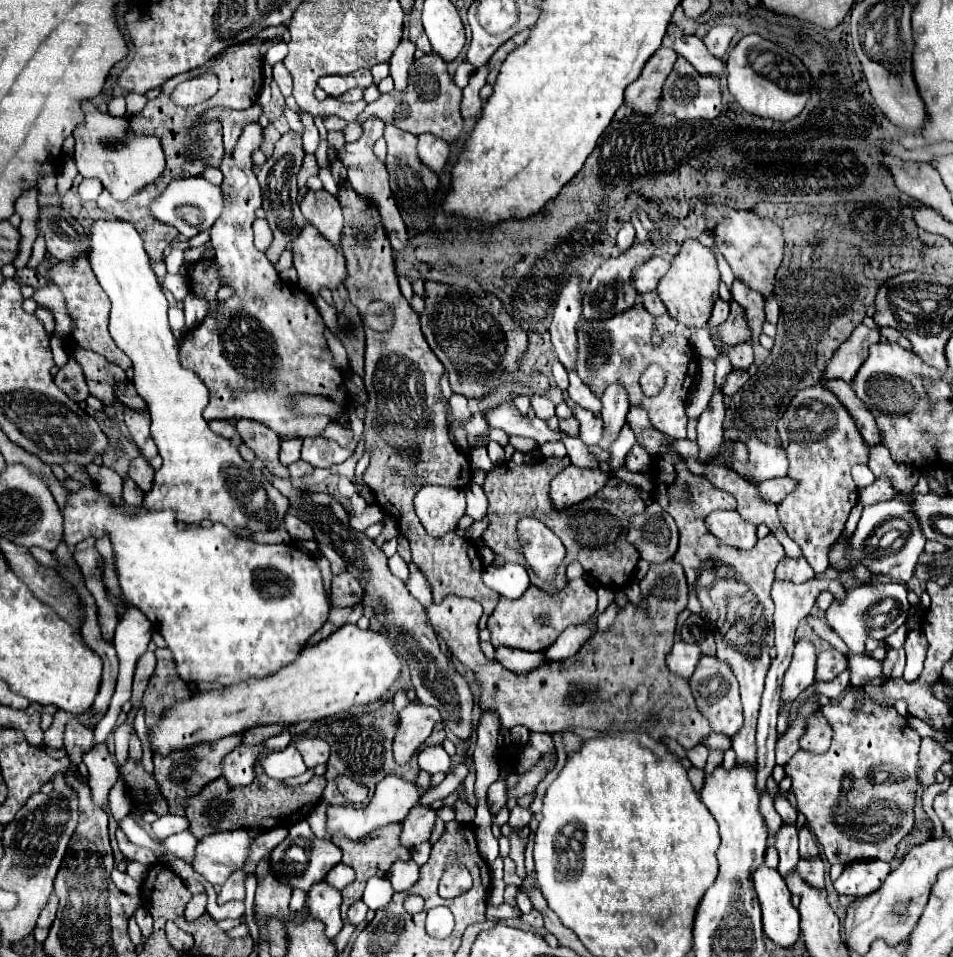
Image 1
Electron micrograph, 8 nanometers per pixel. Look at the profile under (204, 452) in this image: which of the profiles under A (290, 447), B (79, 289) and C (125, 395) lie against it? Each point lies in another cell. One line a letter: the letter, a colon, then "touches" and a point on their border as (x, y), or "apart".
A: apart
B: touches (109, 312)
C: touches (139, 395)

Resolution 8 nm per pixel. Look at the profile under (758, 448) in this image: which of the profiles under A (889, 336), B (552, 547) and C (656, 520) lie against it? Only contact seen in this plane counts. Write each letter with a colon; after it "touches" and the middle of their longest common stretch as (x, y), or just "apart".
A: apart
B: apart
C: apart

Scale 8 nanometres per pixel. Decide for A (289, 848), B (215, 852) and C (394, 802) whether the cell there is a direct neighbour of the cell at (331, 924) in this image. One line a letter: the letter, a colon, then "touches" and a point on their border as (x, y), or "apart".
A: touches (314, 885)
B: apart
C: apart

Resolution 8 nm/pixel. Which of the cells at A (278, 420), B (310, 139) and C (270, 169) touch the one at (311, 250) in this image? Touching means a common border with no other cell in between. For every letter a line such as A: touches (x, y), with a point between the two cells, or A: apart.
A: touches (304, 291)
B: apart
C: touches (300, 233)

